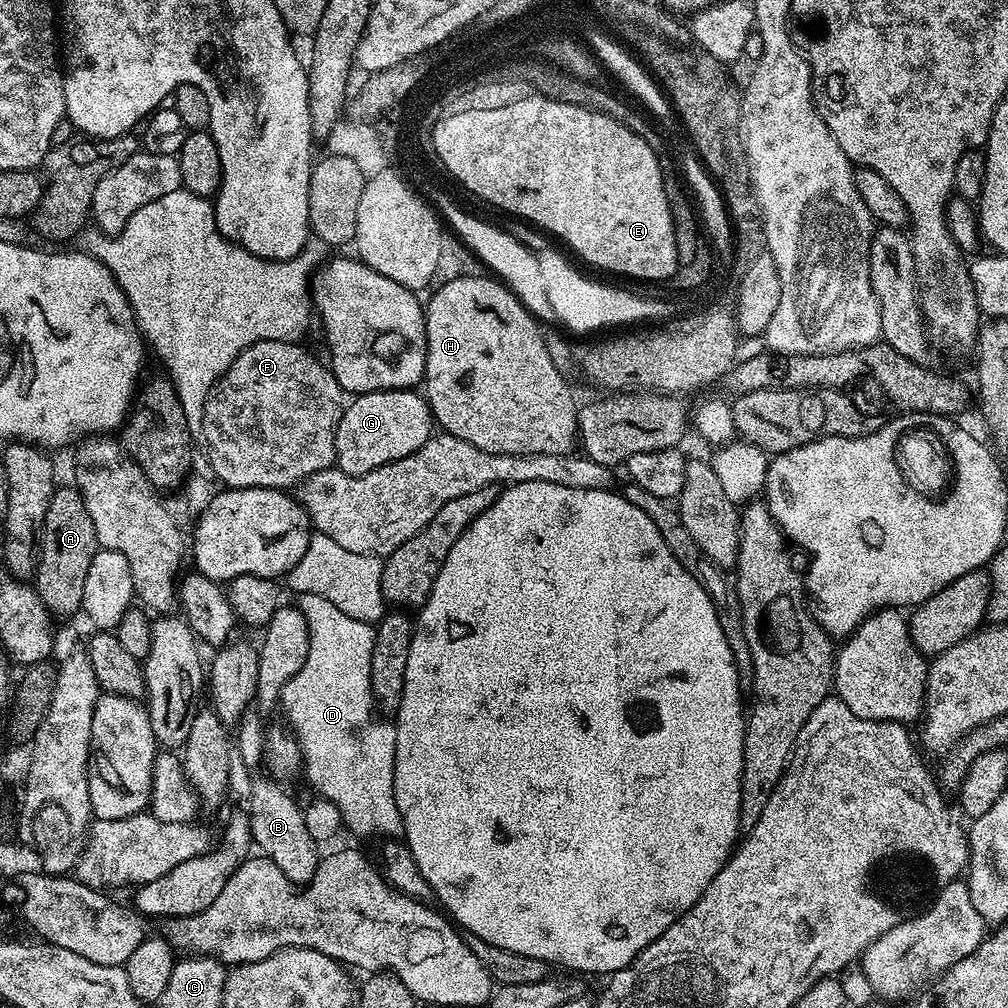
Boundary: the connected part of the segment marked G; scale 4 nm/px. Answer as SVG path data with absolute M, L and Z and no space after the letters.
M383 388L377 392L362 392L347 401L342 418L336 431L336 463L351 476L370 474L370 470L378 470L378 466L386 466L399 456L408 452L417 452L424 443L434 435L434 421L428 401L419 391L410 388Z

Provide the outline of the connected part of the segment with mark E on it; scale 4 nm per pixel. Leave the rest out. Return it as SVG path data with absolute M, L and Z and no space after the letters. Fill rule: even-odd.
M523 101L513 109L492 111L490 114L470 114L469 116L445 115L438 124L431 125L432 144L435 159L444 163L444 168L465 188L473 192L485 205L504 204L504 208L516 208L516 212L524 212L524 216L532 216L532 220L540 220L540 224L548 224L548 228L556 228L560 236L568 236L580 252L584 252L585 265L593 264L596 268L605 268L608 272L621 272L624 276L637 276L640 280L662 280L668 282L675 275L678 267L676 258L676 239L674 238L673 205L668 202L664 189L664 178L660 172L659 159L651 149L650 143L641 134L634 133L624 124L616 120L615 115L608 116L604 110L593 110L573 105L571 108L553 106L549 101L538 103Z

